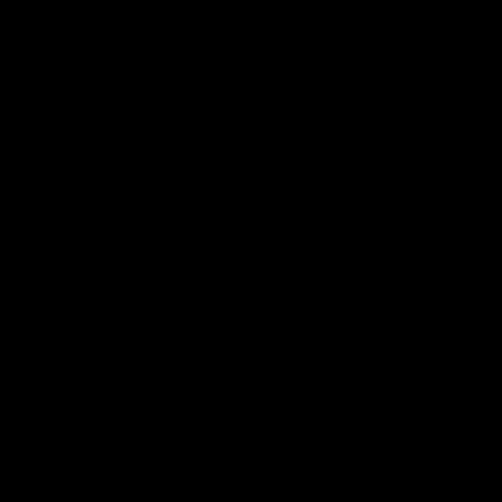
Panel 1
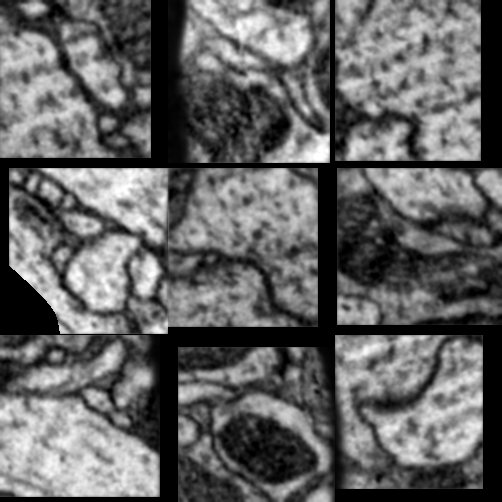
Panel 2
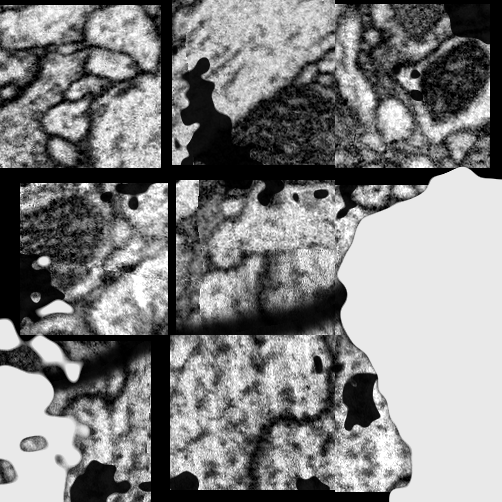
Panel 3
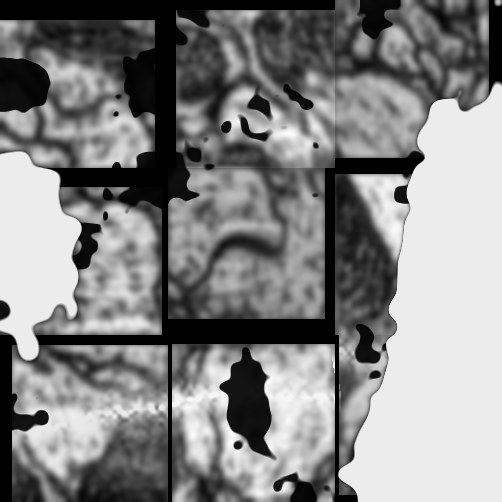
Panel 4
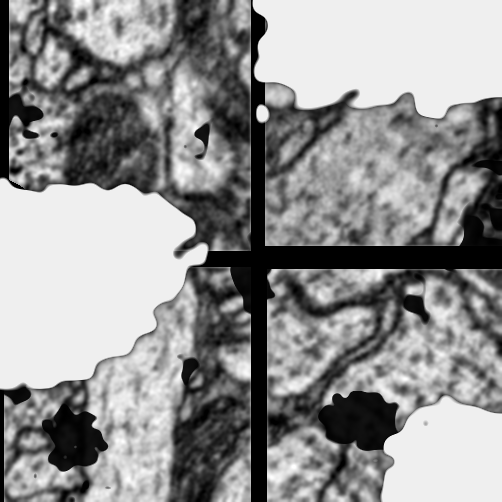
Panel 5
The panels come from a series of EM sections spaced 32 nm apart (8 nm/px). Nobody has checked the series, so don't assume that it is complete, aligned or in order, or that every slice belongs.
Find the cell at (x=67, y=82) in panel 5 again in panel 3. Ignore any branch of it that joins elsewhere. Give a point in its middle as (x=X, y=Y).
(x=65, y=153)

